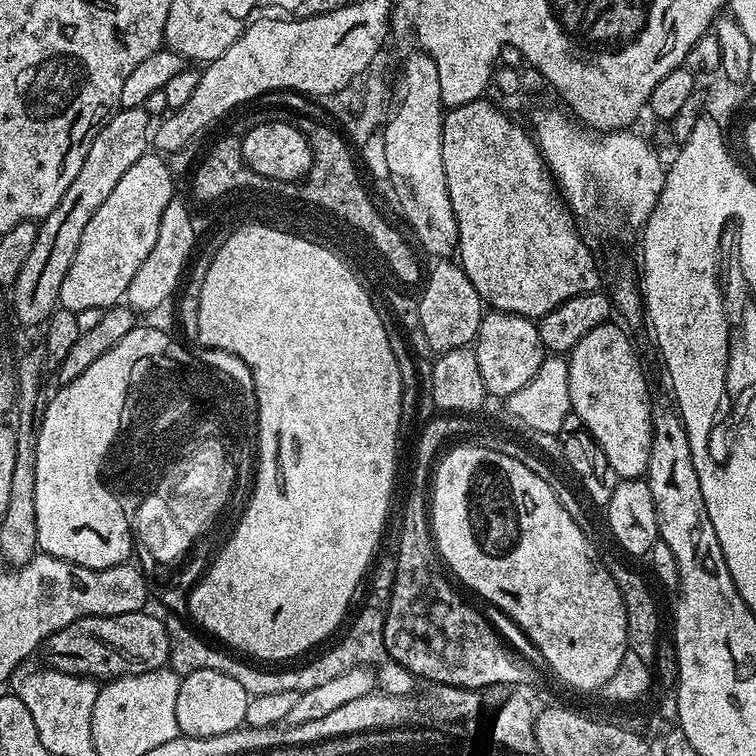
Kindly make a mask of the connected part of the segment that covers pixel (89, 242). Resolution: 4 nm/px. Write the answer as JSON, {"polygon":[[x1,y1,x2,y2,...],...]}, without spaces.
{"polygon":[[149,150,144,153,122,178,118,178,118,186,110,190,106,202,94,210,90,222,86,222,86,230,82,230,82,242,78,242,78,250,74,254,74,262,70,262,70,270,66,270,66,278,62,278,62,290,60,291,59,307,78,313,91,308,103,308,105,310,119,305,125,299,130,278,138,274,138,266,146,262,146,254,154,246,158,239,158,226,162,222,162,210,174,198,172,192,172,172,163,155]]}

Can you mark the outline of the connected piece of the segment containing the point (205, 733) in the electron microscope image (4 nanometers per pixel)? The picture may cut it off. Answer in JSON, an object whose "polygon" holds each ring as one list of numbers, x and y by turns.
{"polygon":[[194,670,180,681,174,714,183,735,210,738,214,734,226,734,241,727,246,718,249,699,242,682,234,682,230,674,222,674,218,670]]}

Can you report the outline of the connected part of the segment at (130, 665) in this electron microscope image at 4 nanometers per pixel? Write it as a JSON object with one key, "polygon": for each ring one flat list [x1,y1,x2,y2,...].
{"polygon":[[148,610,117,616,83,616,58,630,46,641,47,663,66,674,87,676,97,682,163,669,170,660,168,626]]}

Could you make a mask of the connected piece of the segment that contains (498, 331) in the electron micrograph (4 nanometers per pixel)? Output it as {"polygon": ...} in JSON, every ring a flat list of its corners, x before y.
{"polygon":[[495,310,485,311,481,315,480,329,474,341,474,351,478,358,478,370,482,370,482,382,486,386,489,397,492,398,495,396,506,398,510,394,522,390,522,386,526,386,530,382,530,378,534,378,534,374,538,374,538,370,546,358,546,349,540,337,539,327,533,321,524,316,515,316,513,312]]}

